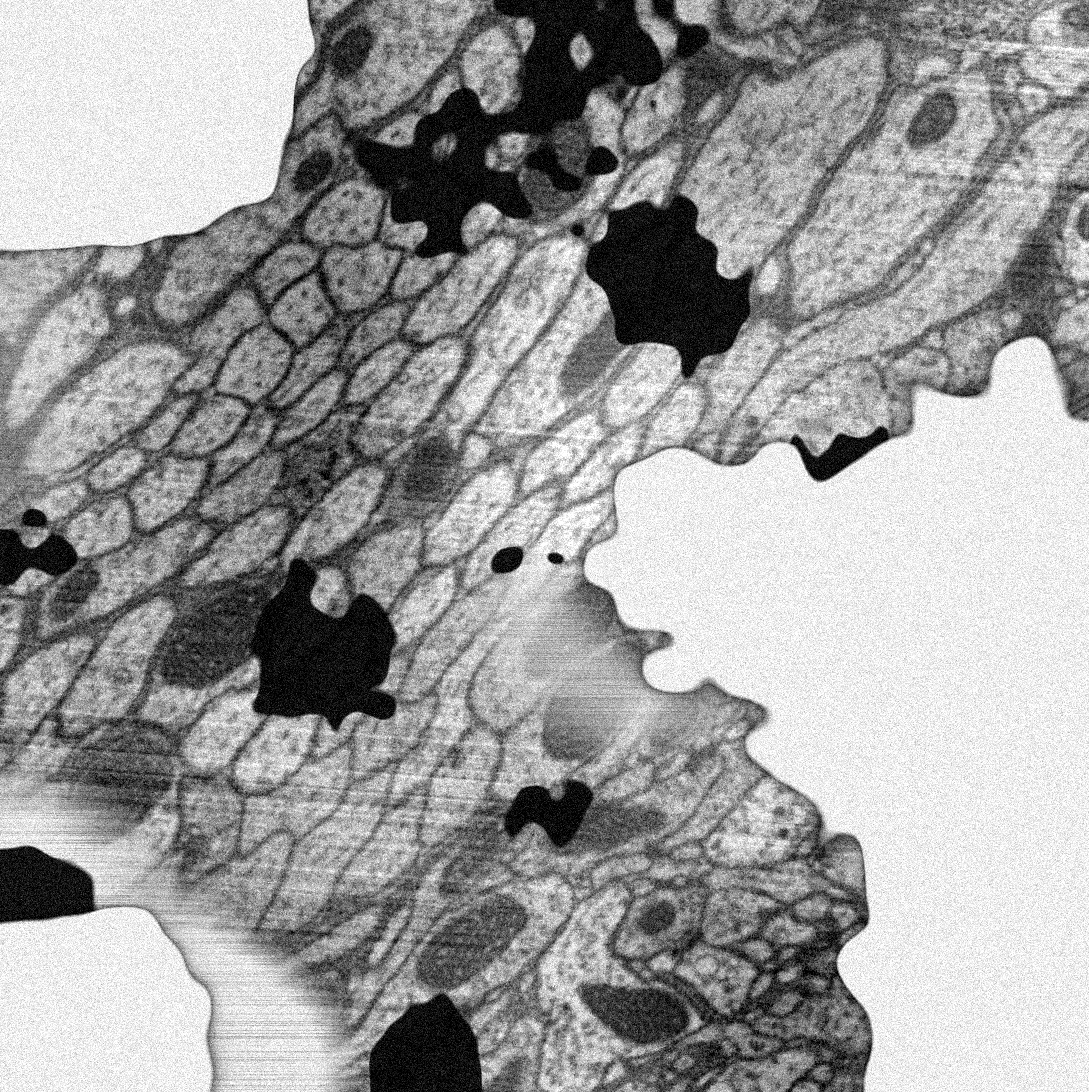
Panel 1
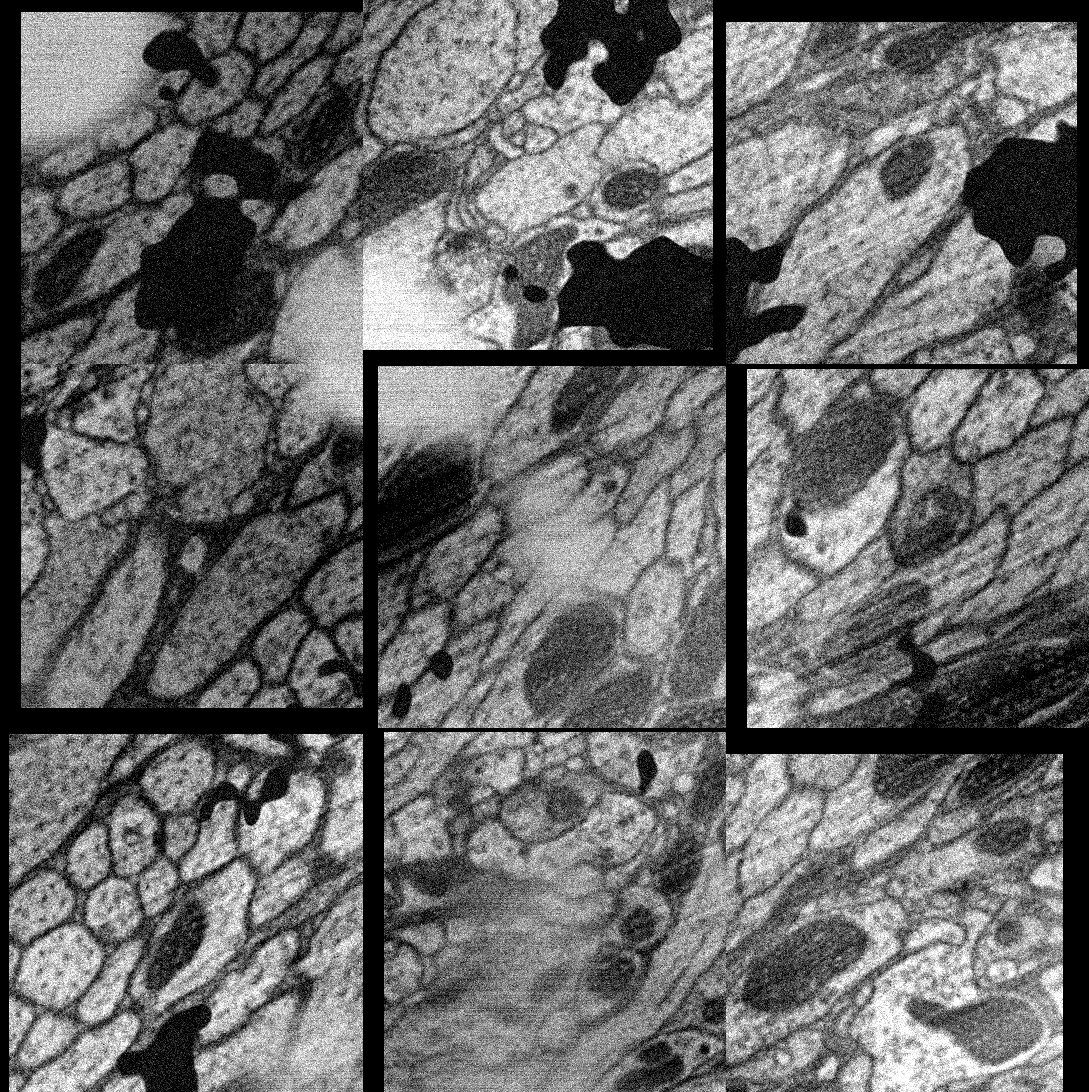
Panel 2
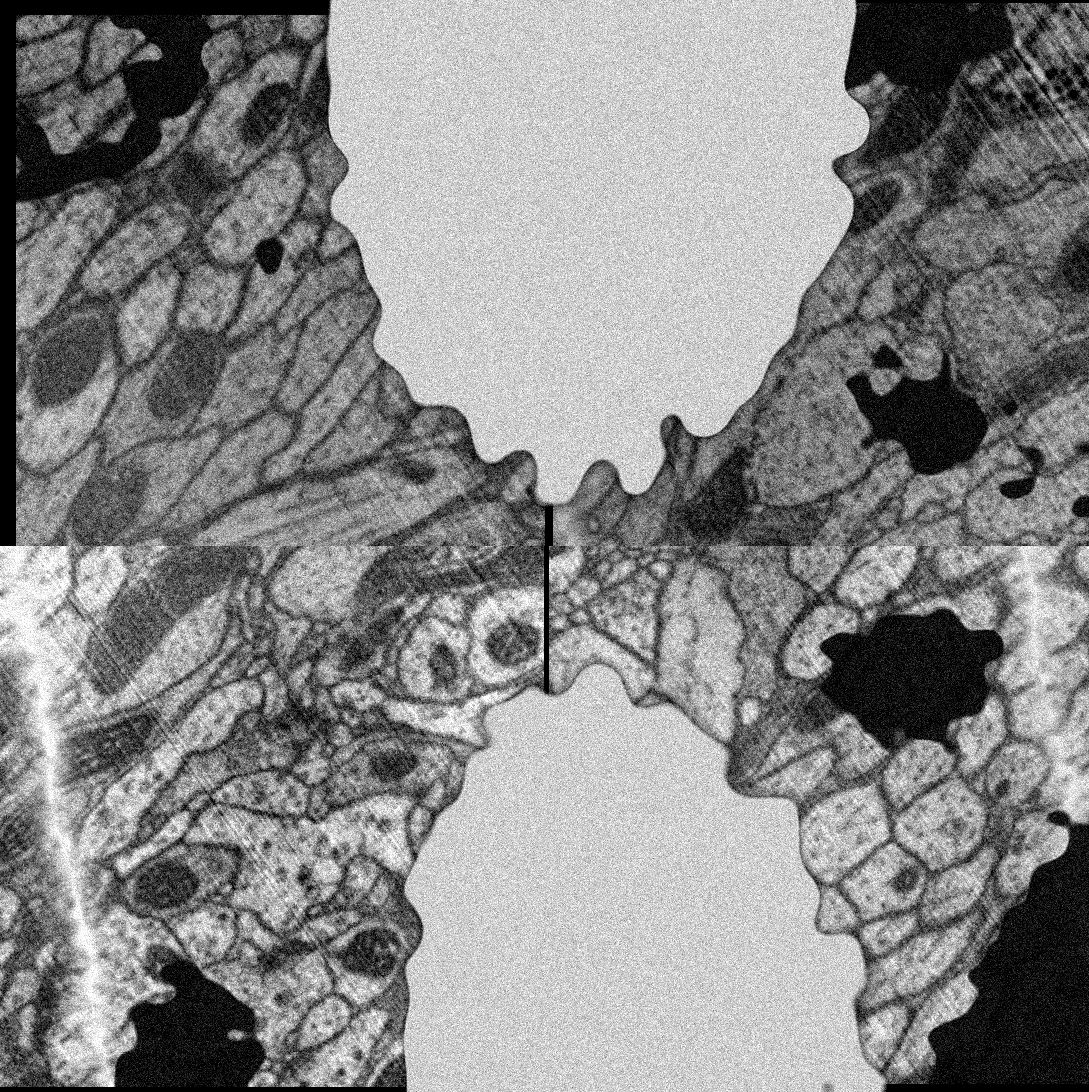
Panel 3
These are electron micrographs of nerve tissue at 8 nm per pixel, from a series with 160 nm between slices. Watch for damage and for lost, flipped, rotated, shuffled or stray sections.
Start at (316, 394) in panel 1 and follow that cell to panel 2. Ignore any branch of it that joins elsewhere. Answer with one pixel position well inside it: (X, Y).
(310, 79)

